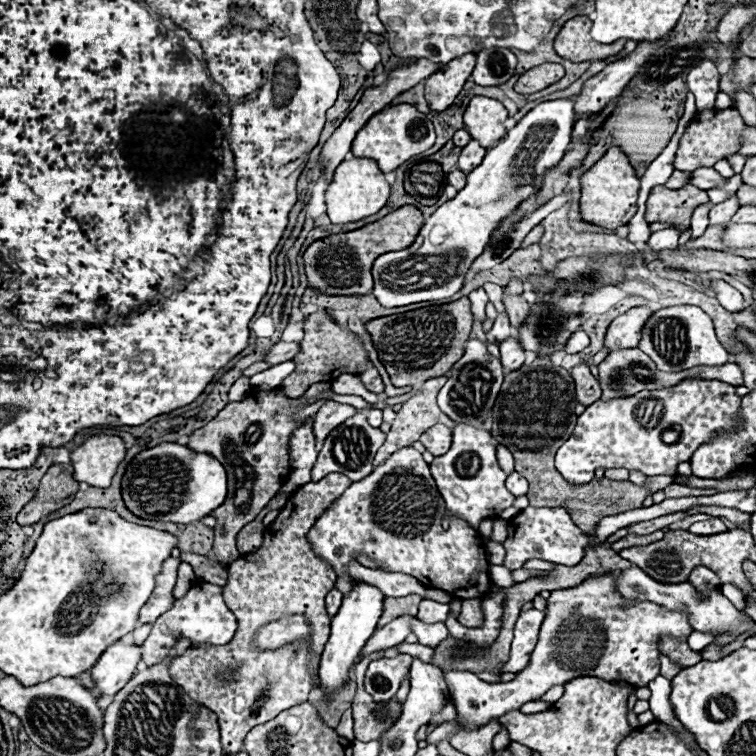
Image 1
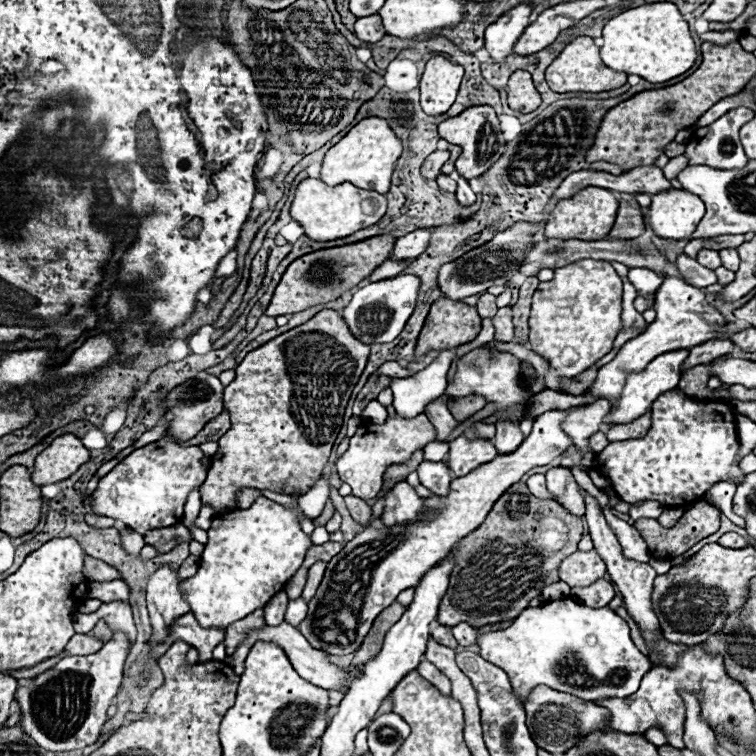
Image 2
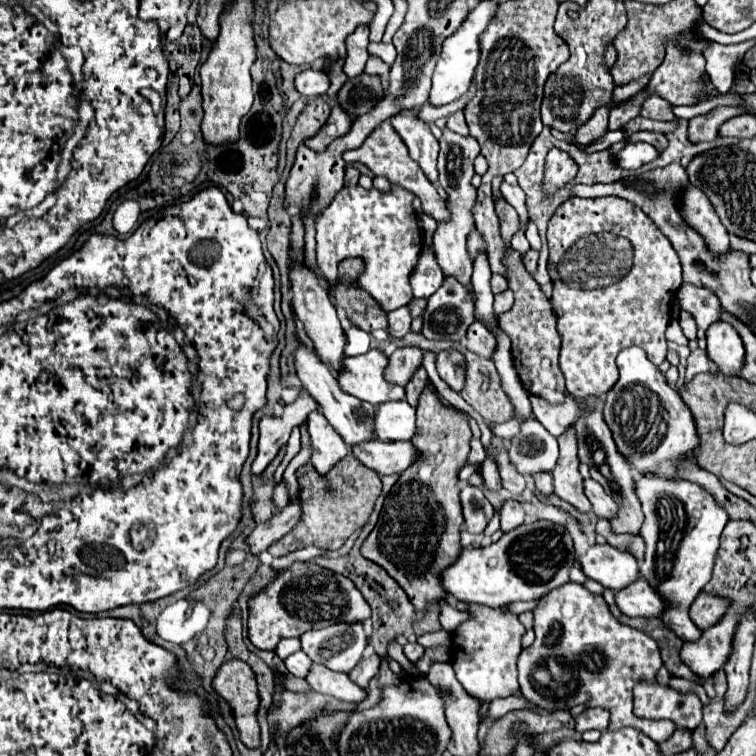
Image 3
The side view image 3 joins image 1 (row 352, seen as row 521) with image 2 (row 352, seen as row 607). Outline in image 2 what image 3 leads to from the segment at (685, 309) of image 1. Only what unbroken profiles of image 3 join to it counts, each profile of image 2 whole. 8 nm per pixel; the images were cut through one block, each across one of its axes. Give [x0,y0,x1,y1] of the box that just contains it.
[604,350,690,426]

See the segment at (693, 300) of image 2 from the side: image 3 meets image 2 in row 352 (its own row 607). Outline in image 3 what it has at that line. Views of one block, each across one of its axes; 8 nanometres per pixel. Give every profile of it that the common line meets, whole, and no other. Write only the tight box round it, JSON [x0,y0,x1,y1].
[614,578,664,618]

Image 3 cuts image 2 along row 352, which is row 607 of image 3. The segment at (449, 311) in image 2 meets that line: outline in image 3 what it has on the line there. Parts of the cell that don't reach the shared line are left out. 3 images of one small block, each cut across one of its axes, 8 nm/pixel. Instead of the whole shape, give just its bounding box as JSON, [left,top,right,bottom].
[362,388,470,610]

